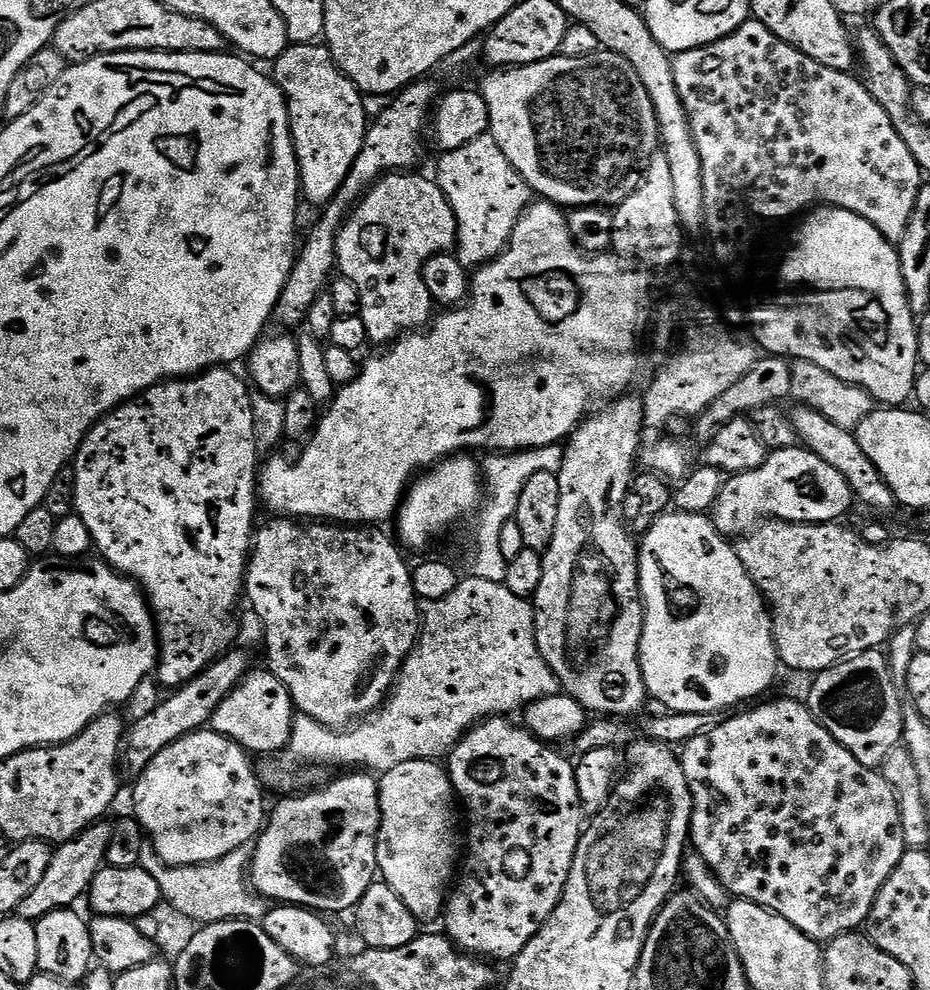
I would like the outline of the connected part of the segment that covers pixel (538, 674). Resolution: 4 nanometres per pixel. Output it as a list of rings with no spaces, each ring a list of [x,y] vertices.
[[[465,575],[460,584],[446,594],[446,598],[427,601],[421,607],[420,627],[423,631],[418,640],[422,648],[424,644],[424,664],[428,668],[420,672],[419,655],[409,656],[388,699],[384,701],[384,707],[347,730],[327,728],[310,716],[297,715],[292,721],[287,755],[301,760],[299,763],[304,766],[352,764],[348,766],[363,766],[376,774],[389,772],[394,770],[394,766],[402,766],[402,762],[411,760],[440,762],[451,753],[468,729],[489,718],[512,714],[508,712],[519,713],[535,700],[561,691],[558,678],[538,648],[533,605],[525,597],[514,594],[505,584]]]

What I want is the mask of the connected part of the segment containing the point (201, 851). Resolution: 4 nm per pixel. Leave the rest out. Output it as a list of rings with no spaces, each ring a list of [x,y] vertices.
[[[201,730],[166,746],[166,750],[162,750],[162,754],[158,754],[158,758],[154,758],[154,762],[150,762],[150,766],[135,777],[136,793],[132,796],[136,803],[134,816],[165,865],[186,867],[214,863],[231,851],[249,845],[260,834],[266,823],[266,792],[260,783],[257,765],[252,765],[252,760],[243,746],[230,738],[211,730]]]

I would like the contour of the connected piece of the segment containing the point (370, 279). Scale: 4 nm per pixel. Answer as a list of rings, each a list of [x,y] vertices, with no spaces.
[[[401,170],[380,177],[348,213],[336,235],[339,275],[358,286],[359,316],[365,323],[368,340],[372,344],[384,344],[380,346],[391,345],[401,336],[423,329],[433,319],[434,301],[430,290],[426,290],[424,264],[430,258],[451,253],[458,243],[454,210],[440,185],[435,179],[412,175],[416,174]]]

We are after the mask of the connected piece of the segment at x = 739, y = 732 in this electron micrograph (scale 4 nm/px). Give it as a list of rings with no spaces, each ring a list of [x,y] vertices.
[[[772,700],[769,704],[759,704],[760,703],[757,703],[755,706],[752,706],[757,706],[757,708],[752,708],[749,712],[742,713],[741,716],[732,716],[729,720],[721,719],[716,725],[708,729],[707,732],[698,734],[693,740],[689,740],[687,744],[683,745],[682,763],[684,765],[688,789],[692,795],[692,830],[690,833],[690,844],[694,849],[695,855],[701,856],[703,860],[708,863],[708,869],[720,879],[722,886],[733,897],[741,900],[749,900],[758,906],[768,908],[771,912],[776,912],[782,918],[786,918],[786,922],[794,922],[794,926],[798,926],[798,930],[802,930],[802,934],[806,934],[811,940],[827,942],[839,936],[844,936],[847,932],[857,931],[857,929],[867,921],[870,910],[878,898],[878,890],[882,890],[886,878],[890,878],[894,866],[898,866],[898,862],[902,862],[902,854],[906,851],[906,845],[904,843],[904,813],[901,809],[900,801],[896,798],[896,792],[890,786],[890,782],[886,782],[883,775],[881,775],[877,769],[864,768],[862,762],[858,762],[858,758],[854,758],[854,754],[850,754],[850,750],[843,748],[843,746],[841,746],[822,725],[820,725],[814,718],[812,711],[808,709],[807,703],[800,701],[799,704],[796,700]]]

